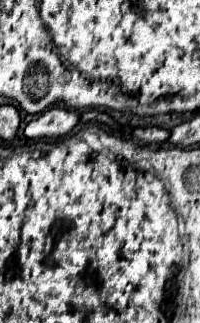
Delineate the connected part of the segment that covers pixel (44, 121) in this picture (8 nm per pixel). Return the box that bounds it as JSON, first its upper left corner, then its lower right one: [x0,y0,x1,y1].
[24,109,80,139]

